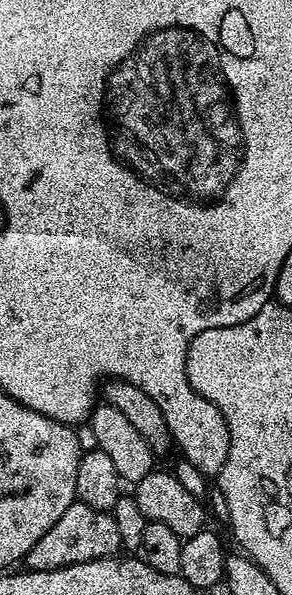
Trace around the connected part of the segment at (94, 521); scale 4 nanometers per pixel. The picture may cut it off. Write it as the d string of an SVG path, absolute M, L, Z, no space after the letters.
M74 502L63 510L63 518L35 542L23 561L24 567L30 572L42 572L43 570L59 570L67 566L75 566L79 562L91 562L102 560L108 556L118 555L122 551L119 526L115 526L115 518L112 512L95 510L95 506L87 506L80 502Z

